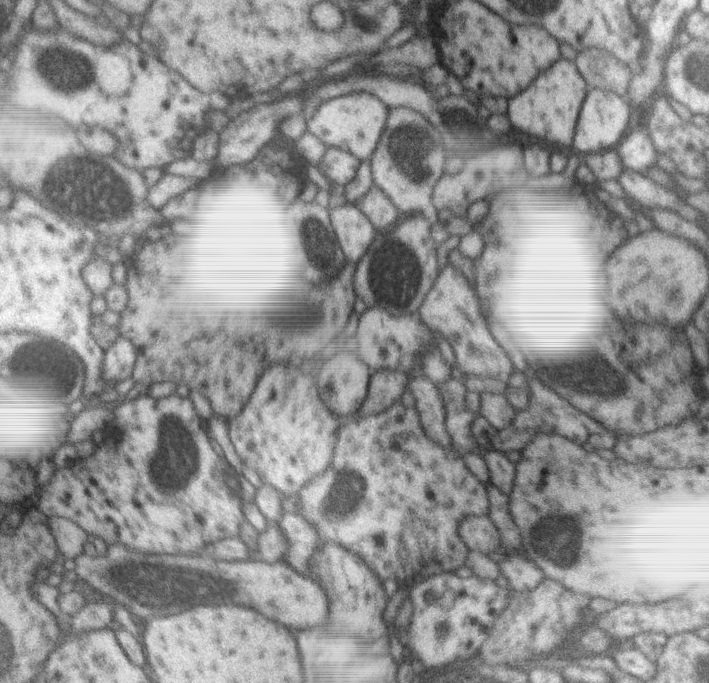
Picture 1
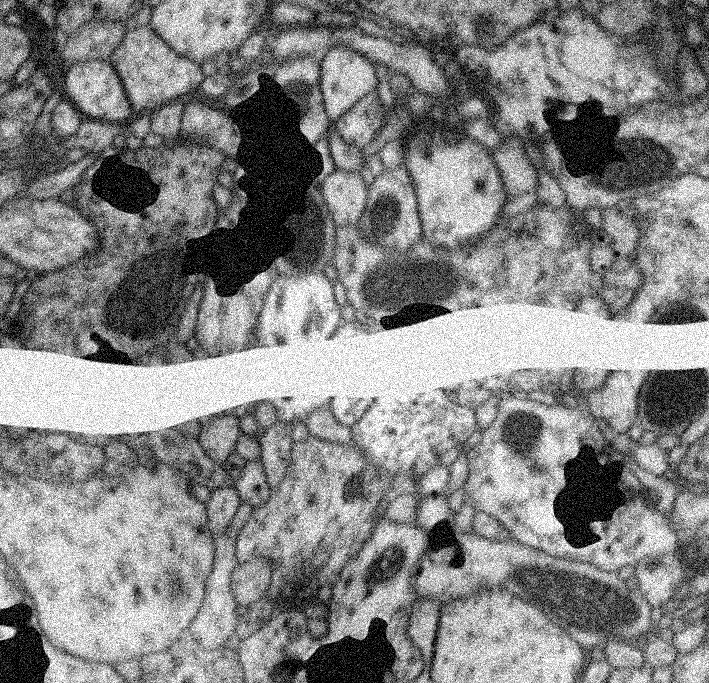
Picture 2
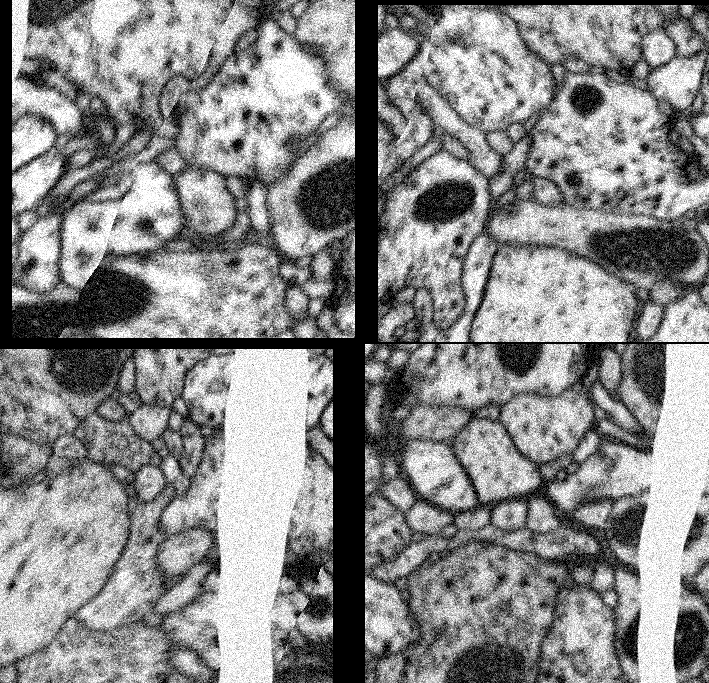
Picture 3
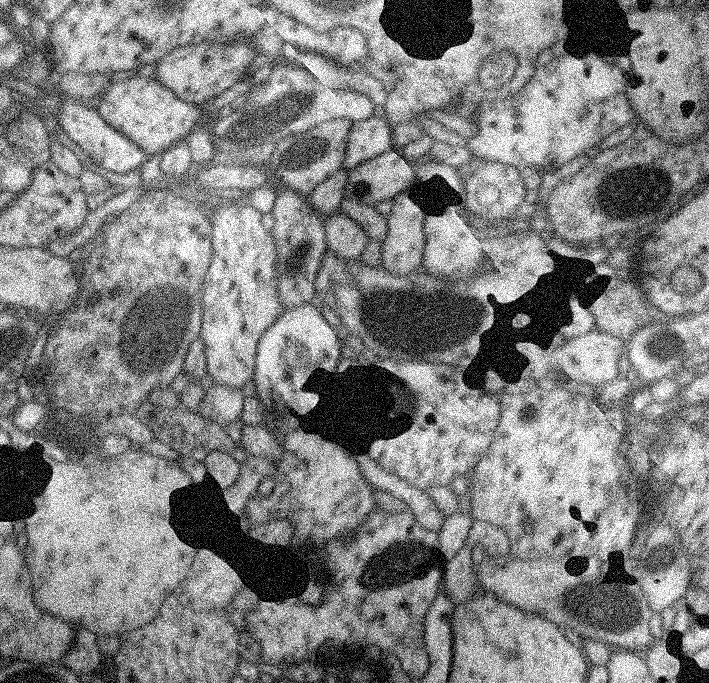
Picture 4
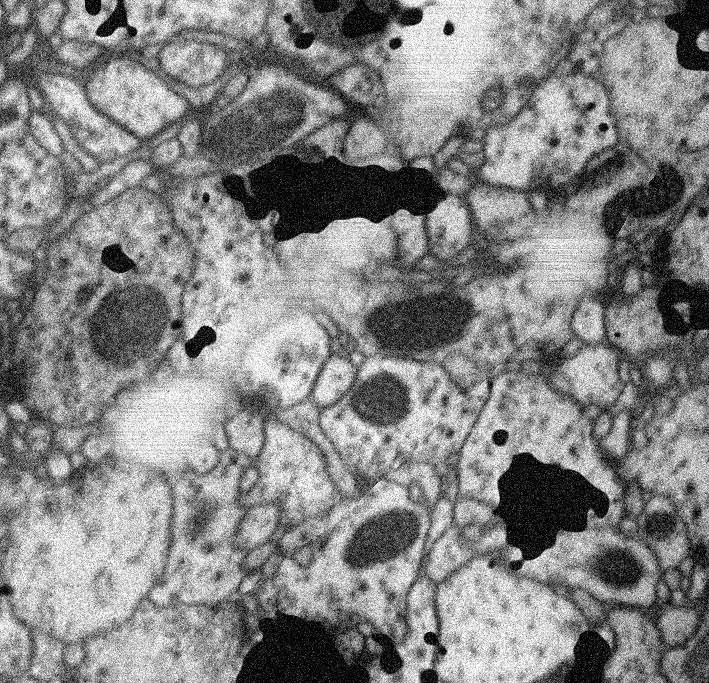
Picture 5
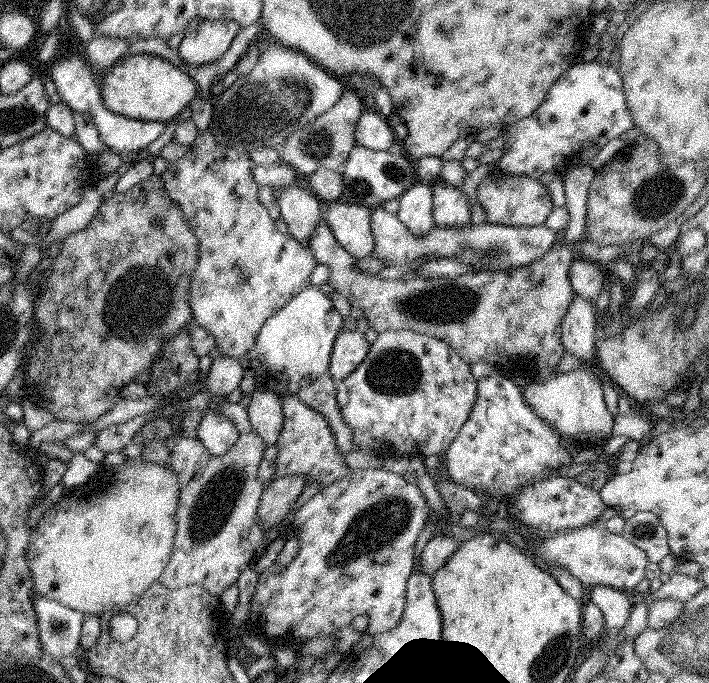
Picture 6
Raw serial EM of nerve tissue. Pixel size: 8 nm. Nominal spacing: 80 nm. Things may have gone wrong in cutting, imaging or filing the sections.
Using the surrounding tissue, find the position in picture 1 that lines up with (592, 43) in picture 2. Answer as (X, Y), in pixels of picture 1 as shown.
(105, 61)

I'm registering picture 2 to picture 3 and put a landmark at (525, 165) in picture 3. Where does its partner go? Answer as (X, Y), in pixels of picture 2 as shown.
(460, 498)

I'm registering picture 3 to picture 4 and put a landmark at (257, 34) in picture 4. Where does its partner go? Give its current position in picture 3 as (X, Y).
(581, 398)

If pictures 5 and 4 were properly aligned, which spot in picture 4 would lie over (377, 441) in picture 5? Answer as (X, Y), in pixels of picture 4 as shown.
(402, 445)

